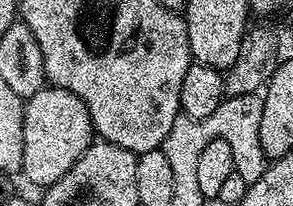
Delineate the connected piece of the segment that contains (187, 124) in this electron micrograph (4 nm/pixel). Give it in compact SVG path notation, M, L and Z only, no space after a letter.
M256 92L241 96L224 98L207 118L191 119L188 115L180 114L173 121L173 129L169 129L169 137L165 137L162 150L173 168L173 183L191 183L191 171L197 171L195 155L200 155L205 145L211 139L229 142L233 152L235 171L250 185L261 177L267 164L264 150L261 149L260 125L261 113L264 112L262 96Z

